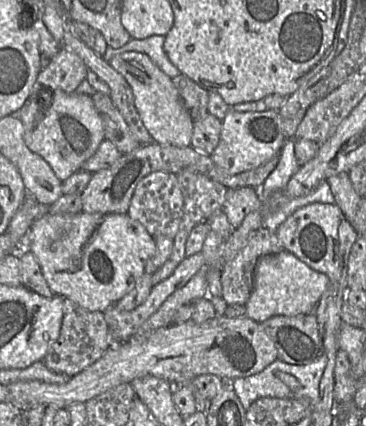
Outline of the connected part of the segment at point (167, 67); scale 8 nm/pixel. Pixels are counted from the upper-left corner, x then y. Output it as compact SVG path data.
M151 36L146 39L131 39L127 44L120 48L108 47L102 56L109 62L116 55L125 52L140 52L148 55L152 62L170 78L180 75L179 70L171 63L164 51L165 36Z

